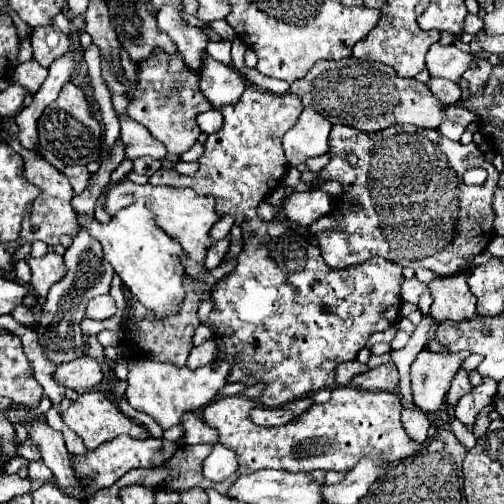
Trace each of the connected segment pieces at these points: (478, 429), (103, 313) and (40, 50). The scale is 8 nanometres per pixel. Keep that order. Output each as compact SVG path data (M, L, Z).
M486 407L486 409L480 411L480 417L478 417L476 423L474 423L474 435L476 435L476 437L480 437L480 433L486 433L486 429L488 429L488 425L490 425L488 413L490 413L490 407Z
M100 295L92 299L86 307L86 317L88 319L108 319L116 313L116 303L110 295Z
M36 27L32 31L32 49L34 59L42 67L50 67L50 63L70 49L70 39L56 27Z

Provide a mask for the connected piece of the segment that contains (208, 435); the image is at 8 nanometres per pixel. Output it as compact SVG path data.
M186 413L182 427L184 427L182 443L208 443L208 441L216 443L216 431L208 429L198 413Z

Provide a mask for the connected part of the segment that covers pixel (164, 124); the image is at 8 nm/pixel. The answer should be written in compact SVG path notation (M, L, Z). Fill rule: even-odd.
M154 51L148 59L136 65L136 83L130 85L126 115L144 125L158 141L162 141L168 153L180 155L188 151L200 135L196 117L202 111L212 109L212 103L200 93L198 81L198 73L186 67L178 51L172 55L166 55L164 51Z

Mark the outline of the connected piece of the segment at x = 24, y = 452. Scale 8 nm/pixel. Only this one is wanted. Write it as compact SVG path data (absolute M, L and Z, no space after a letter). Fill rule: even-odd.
M28 439L18 445L18 455L26 457L28 461L36 461L36 459L40 459L40 449L36 449L36 443L32 439Z

